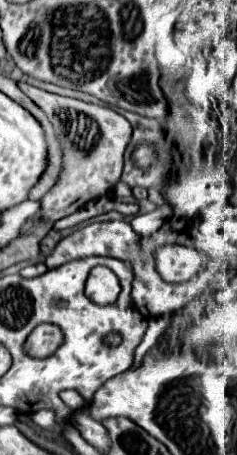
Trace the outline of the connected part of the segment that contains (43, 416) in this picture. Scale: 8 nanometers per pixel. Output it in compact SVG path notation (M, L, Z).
M42 409L38 413L31 413L31 419L34 419L38 425L46 427L46 429L54 429L56 427L56 419L54 411Z

